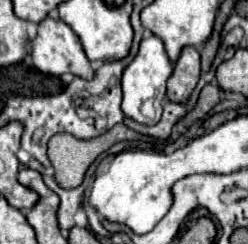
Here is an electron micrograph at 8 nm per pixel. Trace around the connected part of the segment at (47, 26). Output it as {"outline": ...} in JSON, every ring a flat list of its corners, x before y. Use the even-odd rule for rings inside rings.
{"outline":[[46,17,38,25,38,35,32,39,30,57,36,69,48,75,60,77,64,73,72,73,82,79,94,77,92,63,86,57,80,39,60,19,56,21]]}

